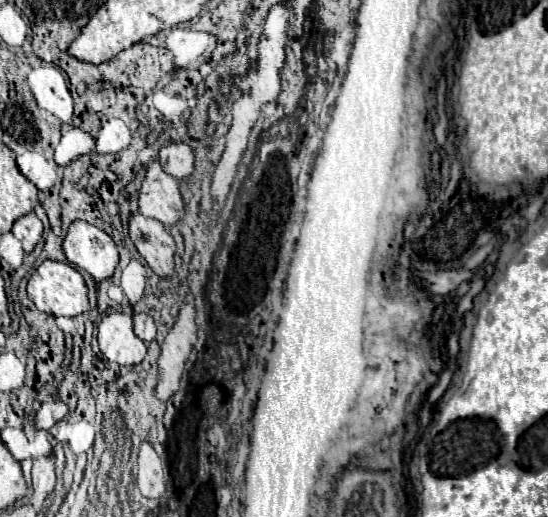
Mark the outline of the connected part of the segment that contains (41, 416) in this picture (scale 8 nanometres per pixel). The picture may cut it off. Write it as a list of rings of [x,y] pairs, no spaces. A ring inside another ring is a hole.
[[[45,400],[41,404],[41,408],[37,410],[35,416],[35,428],[37,430],[49,430],[51,426],[55,426],[63,416],[67,414],[67,406],[63,402],[55,402],[55,400]]]

